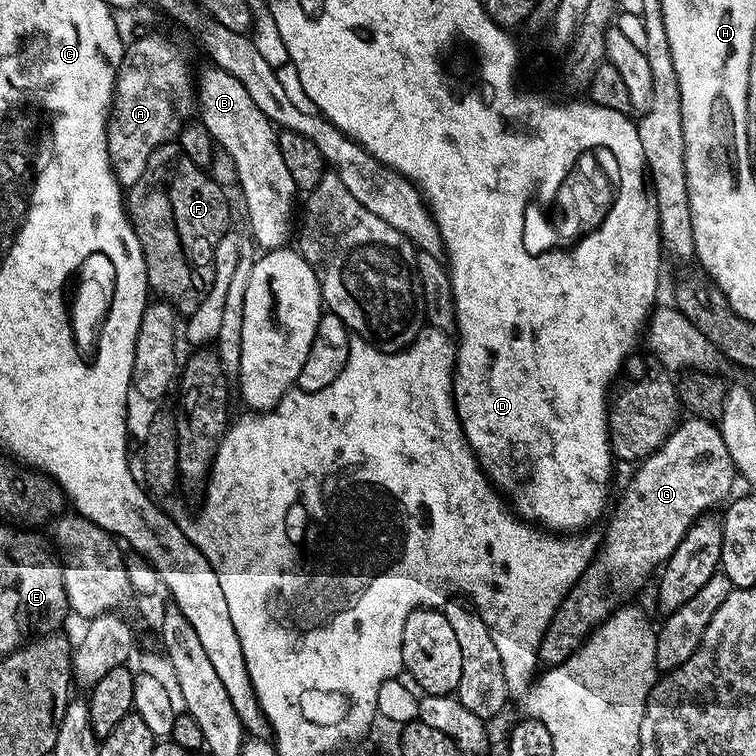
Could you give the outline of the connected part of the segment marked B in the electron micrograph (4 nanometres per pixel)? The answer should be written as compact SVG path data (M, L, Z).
M208 66L198 80L199 119L213 143L234 162L236 180L242 190L251 237L263 251L283 248L289 243L292 208L298 189L283 161L279 133L255 105L242 82L221 68Z

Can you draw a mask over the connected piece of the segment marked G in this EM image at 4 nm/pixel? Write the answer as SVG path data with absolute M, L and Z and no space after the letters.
M681 419L660 449L654 455L639 461L637 468L640 469L633 474L632 481L629 482L628 489L608 524L608 533L604 536L605 544L593 555L579 582L564 595L564 601L557 606L554 618L548 623L538 653L543 663L545 660L545 665L562 664L567 656L581 647L592 635L596 625L621 607L627 601L624 599L631 592L638 591L651 578L652 571L654 576L657 569L668 561L670 554L678 550L678 544L682 542L693 522L699 516L711 513L715 504L723 505L729 499L728 491L731 490L732 483L737 483L738 473L730 458L730 450L726 450L726 442L722 442L719 427L711 420L689 419Z

